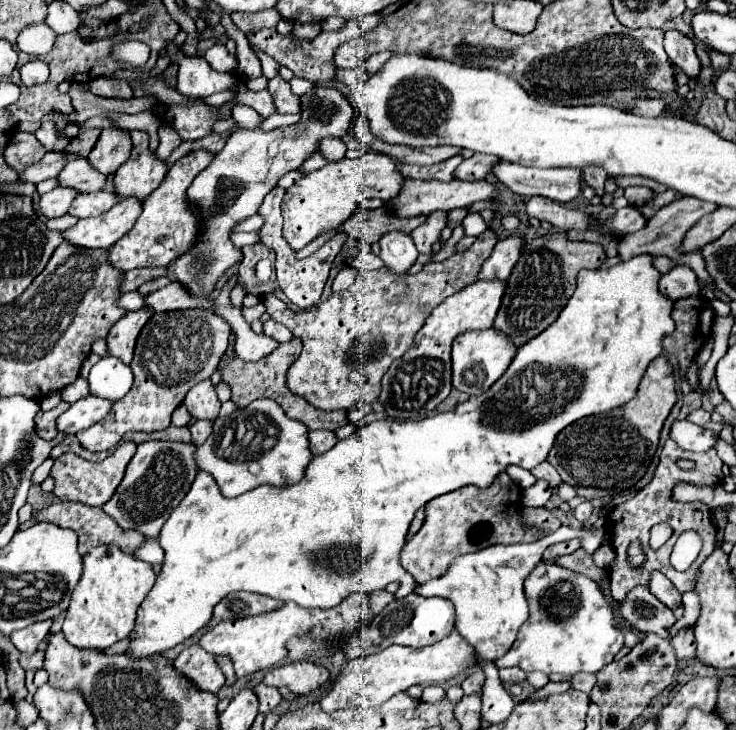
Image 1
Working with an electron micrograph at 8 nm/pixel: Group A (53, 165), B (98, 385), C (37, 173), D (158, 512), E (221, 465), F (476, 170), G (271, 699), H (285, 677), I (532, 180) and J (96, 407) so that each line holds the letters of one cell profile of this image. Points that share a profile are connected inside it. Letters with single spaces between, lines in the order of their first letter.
A C
B
D
E
F
G
H
I
J

